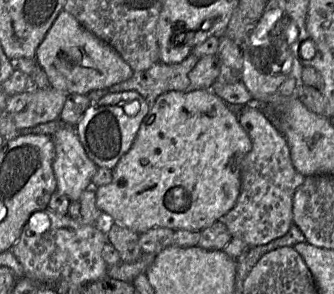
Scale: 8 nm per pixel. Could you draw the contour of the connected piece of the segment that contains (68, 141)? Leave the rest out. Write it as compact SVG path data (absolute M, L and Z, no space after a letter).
M63 126L51 137L55 146L52 167L57 190L70 201L76 201L84 190L92 186L98 166L87 156L75 126Z

